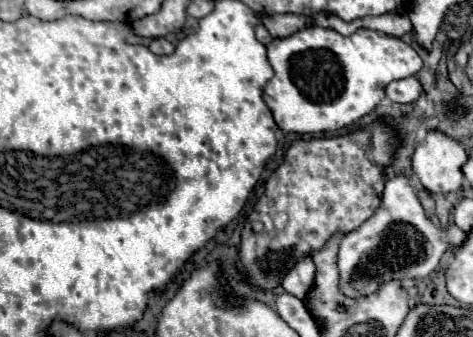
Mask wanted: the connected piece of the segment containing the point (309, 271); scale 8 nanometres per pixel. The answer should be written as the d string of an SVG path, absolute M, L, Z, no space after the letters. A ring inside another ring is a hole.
M304 255L302 259L298 259L294 263L294 267L282 277L282 287L284 291L296 295L296 297L304 297L304 293L310 289L312 285L312 277L316 275L316 267L312 263L312 257Z

